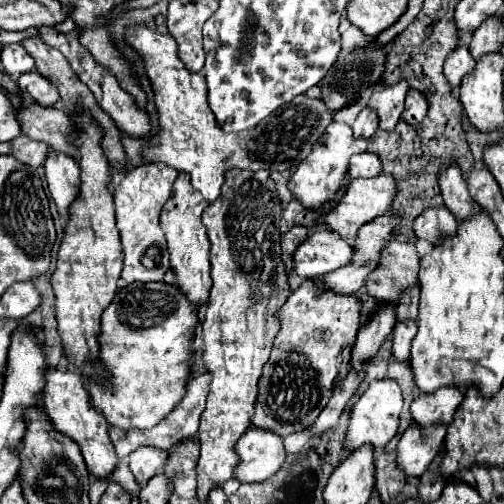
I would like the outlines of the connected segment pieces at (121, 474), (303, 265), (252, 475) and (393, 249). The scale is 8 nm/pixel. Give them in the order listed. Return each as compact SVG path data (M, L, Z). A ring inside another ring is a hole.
M127 459L119 460L119 463L117 463L117 469L115 469L113 477L109 477L109 481L119 481L127 491L131 491L131 493L139 493L139 485L133 481L133 475L129 473Z
M319 227L295 251L295 273L305 279L325 275L327 271L335 271L351 263L351 253L355 253L353 245L339 239L339 235L327 227Z
M259 427L247 429L235 449L241 459L235 479L243 483L269 479L279 471L287 457L283 437L275 435L273 431L259 431Z
M391 239L383 249L381 265L367 277L369 295L385 303L397 303L403 291L417 285L419 267L421 257L417 255L415 245Z

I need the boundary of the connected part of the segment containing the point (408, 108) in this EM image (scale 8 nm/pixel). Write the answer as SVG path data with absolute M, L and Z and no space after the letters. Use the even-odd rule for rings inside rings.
M409 89L407 99L405 99L405 111L401 119L407 121L409 125L415 125L415 123L421 123L425 115L427 115L427 97L421 91Z

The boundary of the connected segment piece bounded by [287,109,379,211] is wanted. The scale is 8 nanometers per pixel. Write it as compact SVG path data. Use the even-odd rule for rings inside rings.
M363 109L359 113L359 117L353 123L353 131L349 125L343 123L331 123L327 127L327 131L321 135L321 139L315 143L313 151L307 155L307 159L303 159L299 163L299 167L295 169L295 173L289 179L289 191L301 201L301 205L307 211L317 211L323 205L331 203L331 199L339 199L345 187L345 177L347 177L347 163L351 159L351 155L355 153L363 153L367 151L367 141L363 139L371 139L379 129L379 119L371 109Z

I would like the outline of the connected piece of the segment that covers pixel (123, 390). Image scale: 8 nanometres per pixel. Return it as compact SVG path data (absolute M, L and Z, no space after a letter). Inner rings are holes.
M151 281L151 283L131 283L131 285L127 285L125 289L119 289L117 291L117 295L115 295L115 299L111 301L111 305L103 311L103 325L101 325L101 337L99 337L99 343L101 343L101 361L103 361L103 365L113 373L113 387L115 387L115 393L99 393L99 385L95 385L95 383L91 383L91 403L93 403L93 407L97 407L97 409L101 409L103 411L103 415L105 415L105 419L107 419L107 423L109 425L113 425L113 427L123 427L123 429L129 429L129 427L137 427L137 429L151 429L151 427L155 427L157 423L161 423L163 419L165 419L165 415L167 415L167 411L173 411L179 403L181 403L181 399L183 399L183 395L185 395L185 391L187 391L187 383L191 381L191 377L193 377L193 363L195 363L195 349L193 349L193 343L195 343L195 331L197 331L197 325L199 325L199 315L197 315L197 311L199 311L199 307L195 307L189 299L187 299L187 295L183 295L183 291L179 291L179 287L173 283L173 285L169 285L169 283L165 283L165 281Z

